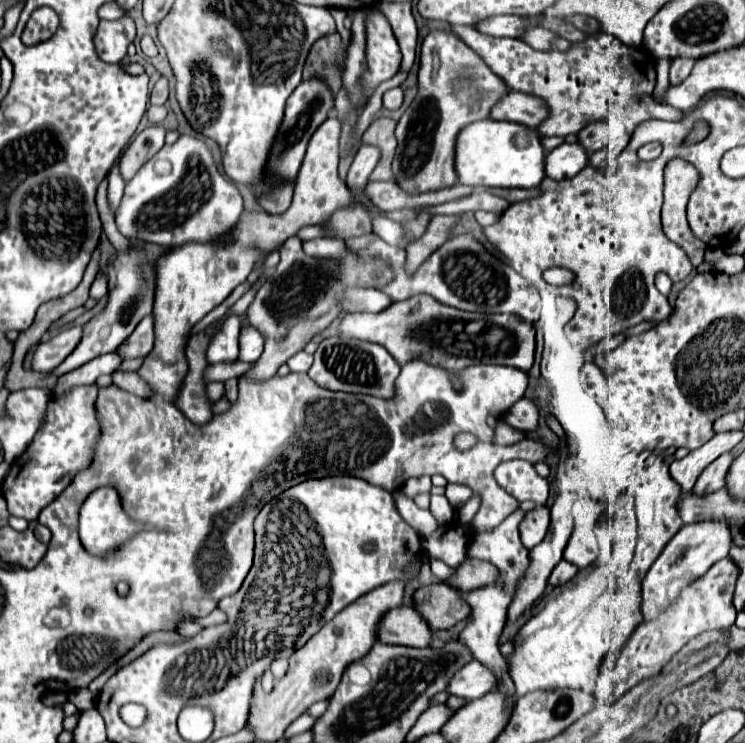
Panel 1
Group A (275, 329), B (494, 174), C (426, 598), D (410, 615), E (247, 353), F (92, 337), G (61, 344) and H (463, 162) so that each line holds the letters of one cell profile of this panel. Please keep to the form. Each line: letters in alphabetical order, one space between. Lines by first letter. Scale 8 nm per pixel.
A
B H
C
D
E
F
G

